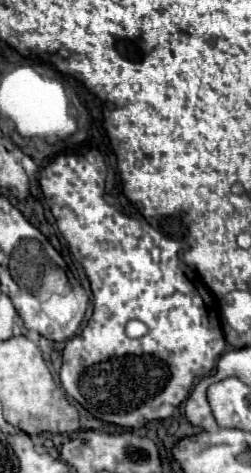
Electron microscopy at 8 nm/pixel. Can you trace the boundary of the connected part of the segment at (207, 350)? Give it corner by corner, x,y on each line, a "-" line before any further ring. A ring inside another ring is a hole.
90,149
85,155
75,154
61,154
56,156
51,162
39,171
38,183
41,192
46,197
46,203
50,205
50,211
52,215
56,217
56,225
62,233
62,237
68,241
68,247
73,257
84,267
84,273
90,281
90,289
92,289
92,297
94,297
94,313
90,317
90,321
86,323
86,327
74,335
66,347
64,347
64,355
62,355
62,367
60,367
60,381
62,381
62,387
66,389
66,393
70,397
74,397
88,413
92,413
94,417
102,419
102,421
108,421
108,423
116,423
116,425
122,425
122,427
130,427
130,429
140,429
144,423
148,421
154,421
154,419
166,419
174,413
174,409
188,397
188,391
192,389
192,383
196,377
204,377
204,375
210,375
214,365
216,365
216,359
220,357
222,349
226,347
226,341
224,341
224,335
222,335
222,329
220,329
220,323
218,321
212,321
210,319
210,311
206,309
206,303
204,299
200,297
200,293
196,291
196,287
192,285
192,281
186,277
186,273
182,271
182,261
178,259
178,249
180,249
180,243
174,241
174,239
168,239
164,237
162,233
158,233
156,229
152,229
146,221
136,221
132,217
126,217
122,215
116,207
108,205
106,199
104,199
105,193
105,181
106,181
107,167
104,162
103,156
98,149
-
130,319
140,319
142,323
148,325
148,335
140,337
140,339
130,339
126,337
124,333
124,327

